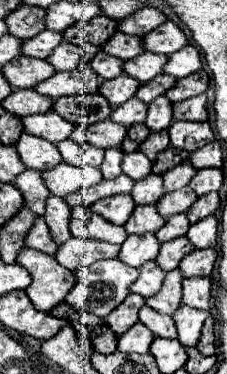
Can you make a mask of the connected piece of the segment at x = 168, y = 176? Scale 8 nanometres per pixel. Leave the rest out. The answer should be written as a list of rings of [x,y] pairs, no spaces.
[[[180,163],[178,167],[174,165],[174,167],[170,167],[170,171],[166,171],[162,175],[164,189],[166,191],[176,191],[180,187],[186,187],[194,175],[196,175],[196,169],[190,167],[188,163]]]

